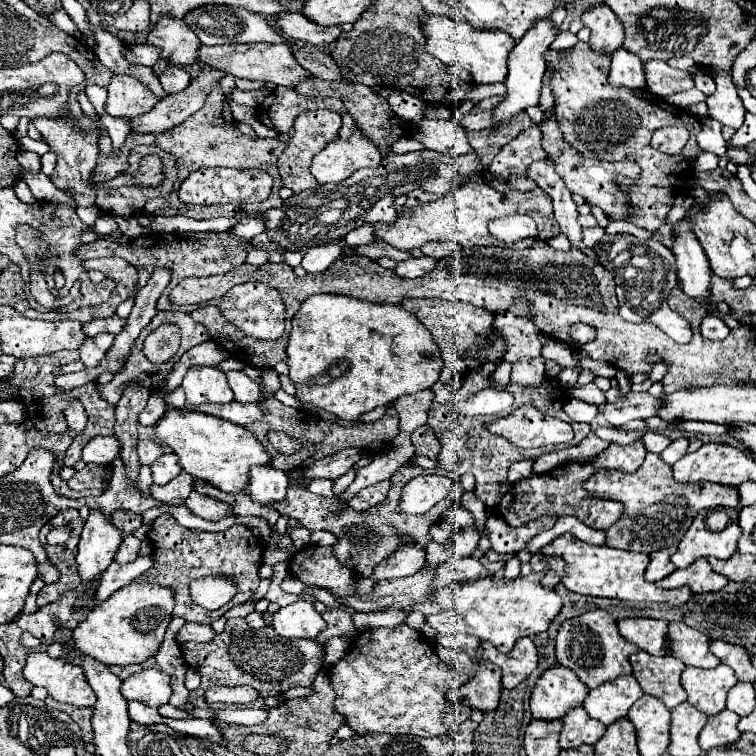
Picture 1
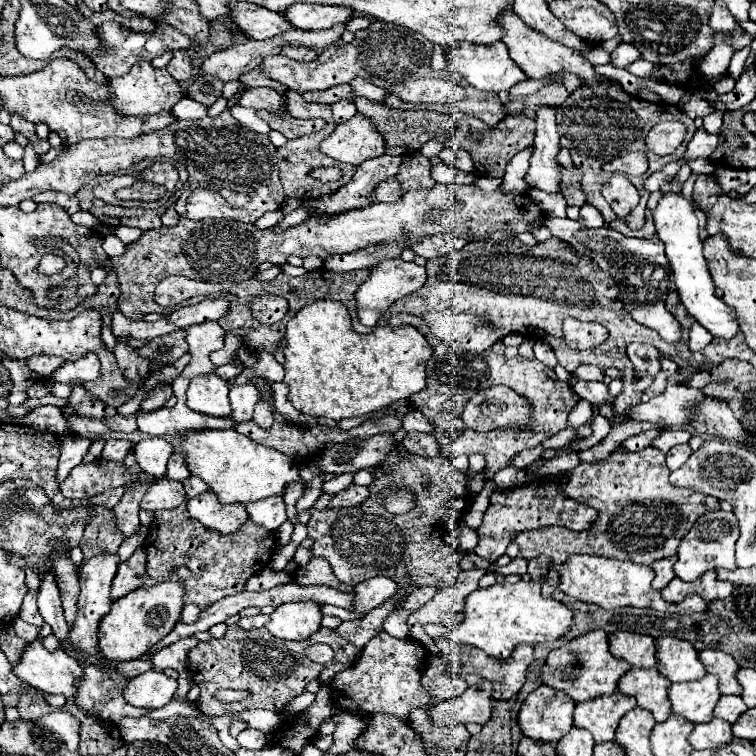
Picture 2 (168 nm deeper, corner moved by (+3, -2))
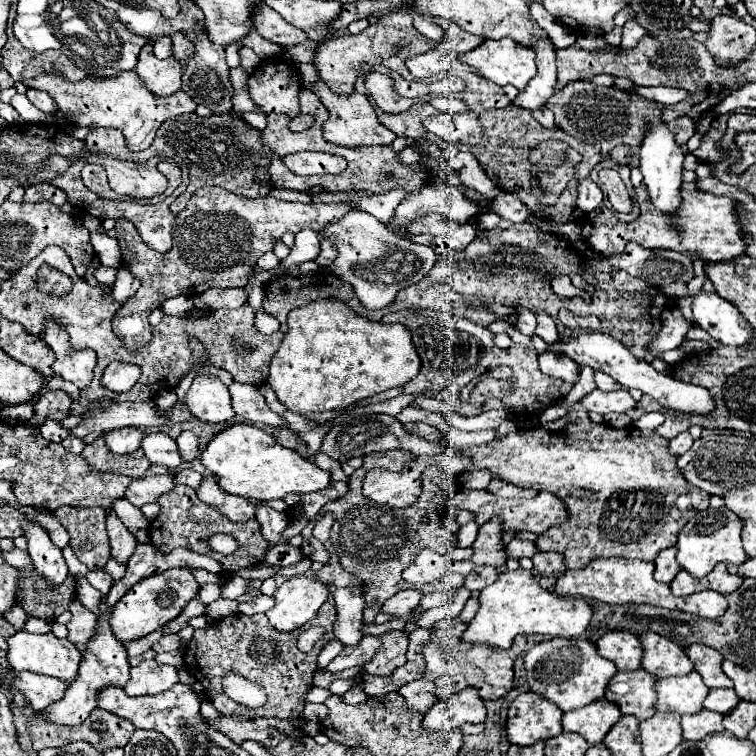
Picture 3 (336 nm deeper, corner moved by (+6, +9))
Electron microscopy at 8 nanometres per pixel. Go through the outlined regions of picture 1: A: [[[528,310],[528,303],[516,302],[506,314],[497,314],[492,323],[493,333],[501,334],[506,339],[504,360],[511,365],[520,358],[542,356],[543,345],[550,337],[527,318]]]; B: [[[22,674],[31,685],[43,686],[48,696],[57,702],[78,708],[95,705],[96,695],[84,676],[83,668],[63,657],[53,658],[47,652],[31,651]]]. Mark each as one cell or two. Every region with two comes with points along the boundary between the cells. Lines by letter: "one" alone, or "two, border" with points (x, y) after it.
A: one
B: one

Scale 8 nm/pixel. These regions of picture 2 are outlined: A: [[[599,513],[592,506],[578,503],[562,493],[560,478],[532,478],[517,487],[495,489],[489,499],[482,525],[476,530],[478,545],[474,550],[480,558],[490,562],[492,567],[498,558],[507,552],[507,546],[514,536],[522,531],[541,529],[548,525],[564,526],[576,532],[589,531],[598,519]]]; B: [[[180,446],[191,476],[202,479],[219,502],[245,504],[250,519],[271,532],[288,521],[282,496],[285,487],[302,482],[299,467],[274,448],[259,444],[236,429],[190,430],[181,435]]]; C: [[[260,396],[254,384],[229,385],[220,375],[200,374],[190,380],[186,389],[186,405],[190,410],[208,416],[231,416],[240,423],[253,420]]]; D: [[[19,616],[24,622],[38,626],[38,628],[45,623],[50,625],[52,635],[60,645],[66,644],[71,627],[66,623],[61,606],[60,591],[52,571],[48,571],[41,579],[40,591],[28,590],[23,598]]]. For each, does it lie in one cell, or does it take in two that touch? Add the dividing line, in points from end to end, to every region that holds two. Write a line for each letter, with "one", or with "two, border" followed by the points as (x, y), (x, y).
A: one
B: two, border (281, 496), (276, 494), (268, 495), (248, 502), (245, 505)
C: two, border (229, 385), (229, 400), (230, 415)
D: two, border (38, 592), (36, 607), (44, 623)

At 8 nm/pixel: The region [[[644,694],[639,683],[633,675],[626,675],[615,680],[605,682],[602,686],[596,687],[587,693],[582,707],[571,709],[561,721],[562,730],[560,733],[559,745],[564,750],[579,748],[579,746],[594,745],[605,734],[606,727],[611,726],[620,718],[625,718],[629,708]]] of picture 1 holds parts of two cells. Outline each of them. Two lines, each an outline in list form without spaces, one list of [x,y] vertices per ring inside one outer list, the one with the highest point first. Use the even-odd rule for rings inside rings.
[[[633,675],[605,682],[587,693],[582,708],[593,720],[611,726],[625,718],[629,708],[644,694]]]
[[[582,707],[571,709],[560,721],[562,723],[562,730],[560,733],[559,745],[564,750],[579,748],[579,746],[583,746],[583,744],[594,745],[606,731],[606,726],[602,722],[590,718]]]

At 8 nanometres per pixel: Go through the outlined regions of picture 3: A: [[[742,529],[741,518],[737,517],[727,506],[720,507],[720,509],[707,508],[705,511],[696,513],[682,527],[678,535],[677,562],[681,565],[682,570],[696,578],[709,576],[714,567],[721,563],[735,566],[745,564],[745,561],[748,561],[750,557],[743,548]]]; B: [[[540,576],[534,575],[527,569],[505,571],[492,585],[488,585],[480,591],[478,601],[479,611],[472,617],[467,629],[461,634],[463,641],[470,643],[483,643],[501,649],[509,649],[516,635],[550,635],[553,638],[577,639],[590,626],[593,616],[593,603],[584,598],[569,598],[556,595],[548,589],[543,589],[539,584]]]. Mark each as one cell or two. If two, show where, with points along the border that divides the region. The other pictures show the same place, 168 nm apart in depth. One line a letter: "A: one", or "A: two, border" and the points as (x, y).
A: one
B: one

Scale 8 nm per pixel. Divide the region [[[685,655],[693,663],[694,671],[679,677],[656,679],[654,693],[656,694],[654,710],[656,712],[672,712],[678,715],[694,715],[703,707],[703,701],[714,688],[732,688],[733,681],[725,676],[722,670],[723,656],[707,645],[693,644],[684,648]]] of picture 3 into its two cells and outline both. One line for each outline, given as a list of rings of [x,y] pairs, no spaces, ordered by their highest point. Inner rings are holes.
[[[693,644],[684,648],[685,655],[693,663],[694,671],[702,677],[703,684],[709,690],[714,688],[732,688],[733,681],[722,670],[723,656],[707,645]]]
[[[697,671],[679,677],[656,679],[654,710],[672,712],[678,715],[694,715],[703,707],[703,701],[709,694],[707,685]]]

